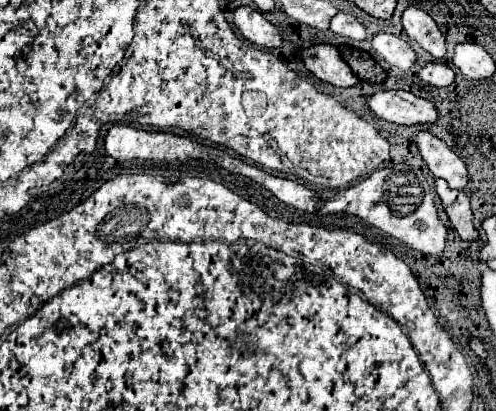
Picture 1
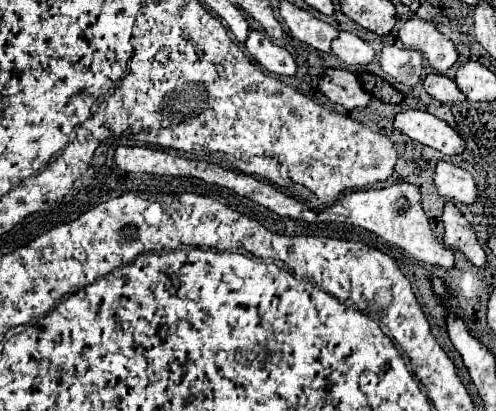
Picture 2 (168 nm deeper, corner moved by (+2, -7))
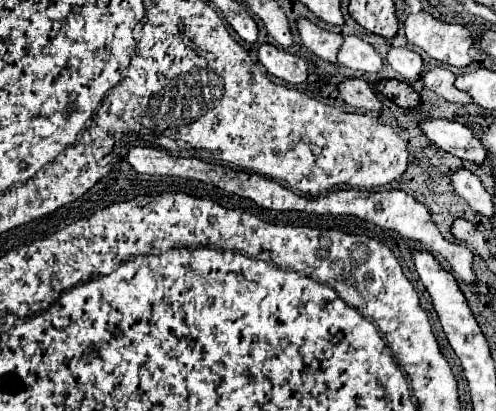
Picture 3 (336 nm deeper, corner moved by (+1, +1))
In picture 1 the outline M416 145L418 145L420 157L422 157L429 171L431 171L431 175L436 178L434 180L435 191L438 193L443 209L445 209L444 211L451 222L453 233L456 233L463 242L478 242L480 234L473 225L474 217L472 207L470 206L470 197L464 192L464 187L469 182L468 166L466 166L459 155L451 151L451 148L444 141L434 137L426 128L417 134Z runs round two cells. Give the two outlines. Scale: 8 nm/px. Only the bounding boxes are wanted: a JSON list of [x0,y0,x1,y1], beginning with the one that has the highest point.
[[416,128,469,190],[434,179,480,242]]

